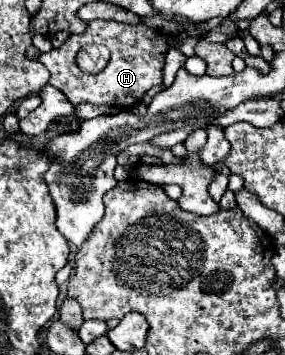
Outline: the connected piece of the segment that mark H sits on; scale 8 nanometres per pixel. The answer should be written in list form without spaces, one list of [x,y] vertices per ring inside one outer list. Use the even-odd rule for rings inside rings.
[[[96,20],[90,22],[84,34],[70,36],[58,50],[50,50],[46,54],[40,54],[40,62],[50,72],[50,84],[72,102],[72,104],[108,104],[108,106],[130,106],[140,102],[144,92],[148,92],[152,86],[162,84],[162,68],[164,58],[168,52],[166,38],[144,26],[144,24],[118,24],[114,20]],[[78,42],[92,42],[92,44],[104,44],[110,50],[110,60],[104,70],[98,74],[82,72],[76,64],[78,54]]]

